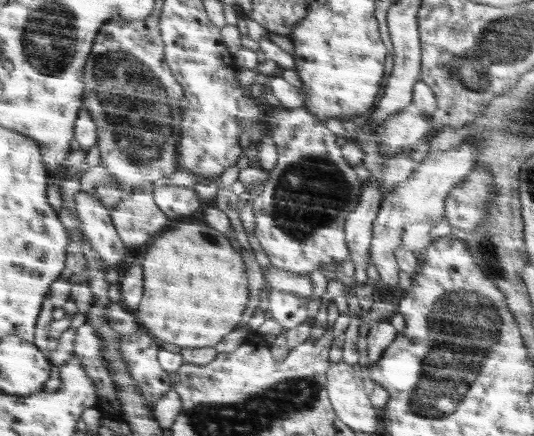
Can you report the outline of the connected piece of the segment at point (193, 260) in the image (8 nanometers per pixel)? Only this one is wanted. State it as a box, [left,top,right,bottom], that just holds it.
[134,223,248,348]

